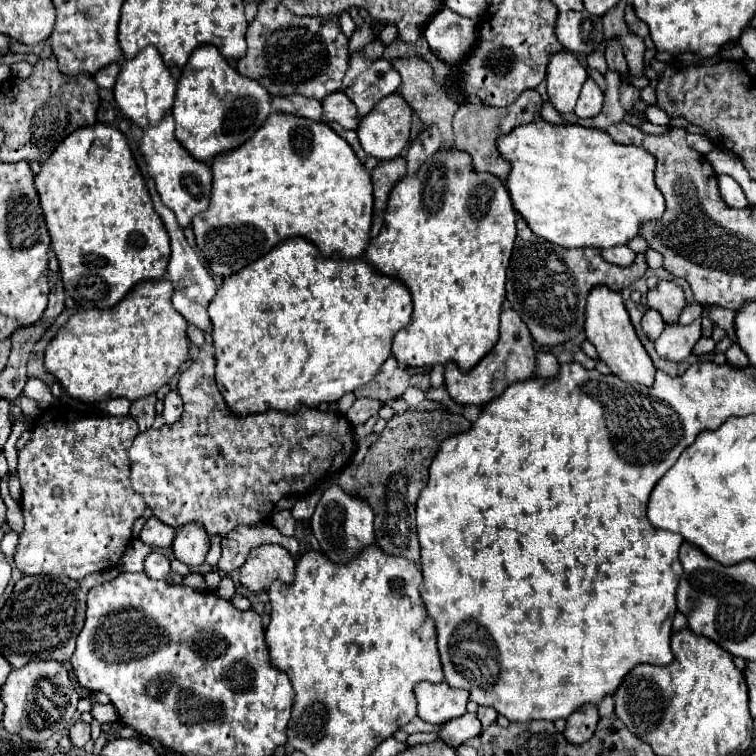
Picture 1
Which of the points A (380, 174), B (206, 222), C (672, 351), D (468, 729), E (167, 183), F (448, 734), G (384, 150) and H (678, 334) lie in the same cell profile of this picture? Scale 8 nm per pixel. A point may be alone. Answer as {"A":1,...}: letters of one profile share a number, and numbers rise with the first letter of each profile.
{"A":1,"B":2,"C":3,"D":4,"E":5,"F":4,"G":6,"H":3}

